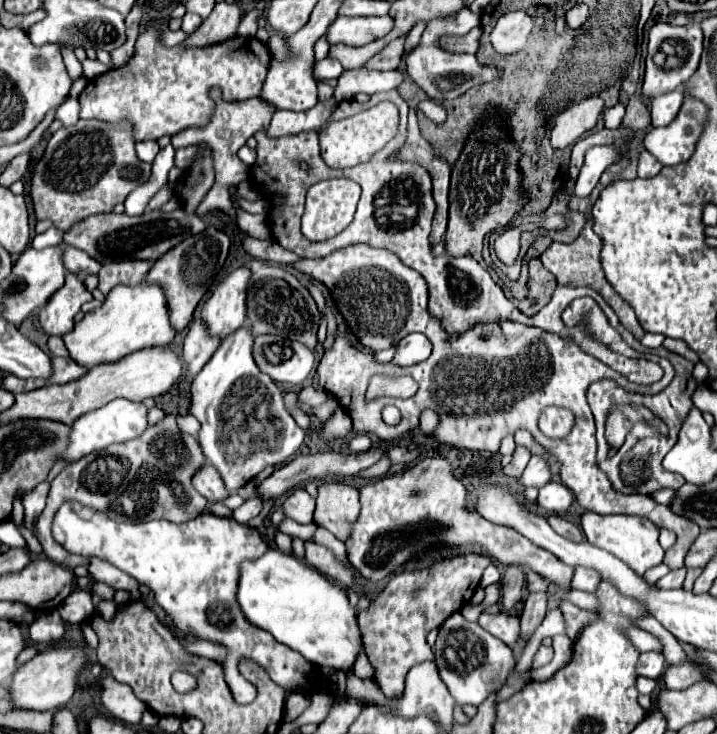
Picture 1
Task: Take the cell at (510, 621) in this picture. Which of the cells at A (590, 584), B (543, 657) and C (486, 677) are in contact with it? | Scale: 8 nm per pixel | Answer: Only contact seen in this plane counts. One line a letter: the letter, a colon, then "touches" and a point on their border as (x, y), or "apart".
A: apart
B: apart
C: touches (493, 635)

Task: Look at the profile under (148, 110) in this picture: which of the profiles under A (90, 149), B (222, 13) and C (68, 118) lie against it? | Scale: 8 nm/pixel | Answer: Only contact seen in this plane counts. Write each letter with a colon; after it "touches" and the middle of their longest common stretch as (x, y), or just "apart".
A: touches (114, 122)
B: touches (207, 45)
C: touches (79, 107)

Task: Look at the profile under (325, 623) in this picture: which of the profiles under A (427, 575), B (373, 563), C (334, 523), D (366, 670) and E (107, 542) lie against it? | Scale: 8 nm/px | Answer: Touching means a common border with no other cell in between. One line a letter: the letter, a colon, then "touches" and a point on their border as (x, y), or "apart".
A: touches (361, 632)
B: apart
C: apart
D: touches (356, 660)
E: touches (237, 591)

